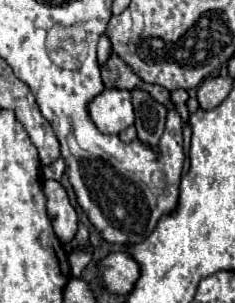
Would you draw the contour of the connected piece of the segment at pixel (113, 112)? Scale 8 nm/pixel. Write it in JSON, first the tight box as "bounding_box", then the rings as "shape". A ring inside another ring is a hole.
{"bounding_box":[87,89,135,135],"shape":[[[105,89],[87,105],[89,117],[101,133],[117,135],[135,121],[131,93],[127,89]]]}

